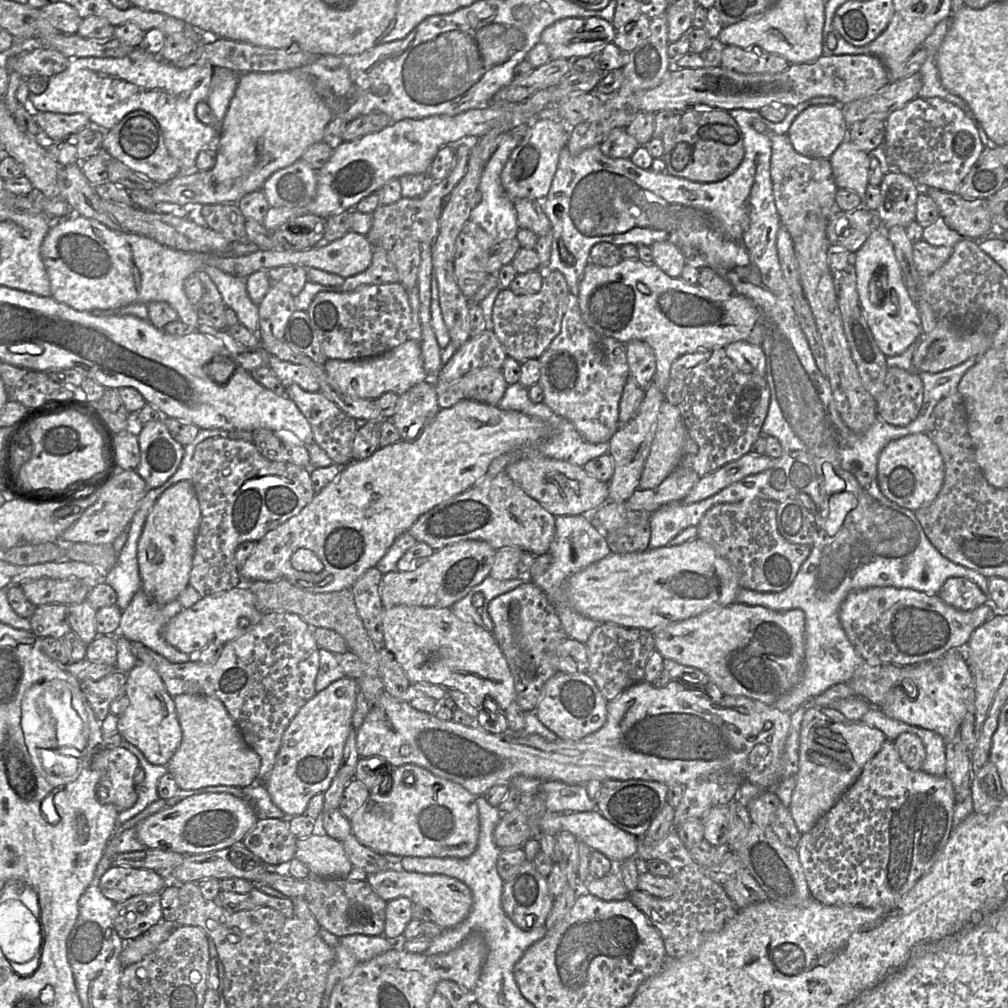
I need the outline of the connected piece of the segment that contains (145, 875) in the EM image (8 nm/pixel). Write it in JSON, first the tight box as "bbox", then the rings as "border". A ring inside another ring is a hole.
{"bbox":[100,865,170,904],"border":[[[112,865],[100,880],[100,890],[116,904],[132,896],[160,893],[170,882],[154,870]]]}

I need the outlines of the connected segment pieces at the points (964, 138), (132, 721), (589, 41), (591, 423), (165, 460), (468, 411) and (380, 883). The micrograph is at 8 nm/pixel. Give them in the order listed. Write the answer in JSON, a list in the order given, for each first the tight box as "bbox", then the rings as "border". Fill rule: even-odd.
[{"bbox":[884,97,984,193],"border":[[[916,97],[885,121],[884,150],[890,172],[909,176],[919,187],[955,193],[984,146],[973,121],[941,98]]]},{"bbox":[118,661,182,766],"border":[[[138,661],[128,672],[125,686],[128,706],[118,717],[118,733],[136,746],[153,765],[166,766],[182,741],[182,729],[172,697],[156,670]]]},{"bbox":[541,17,616,60],"border":[[[599,17],[565,18],[548,26],[541,34],[551,60],[588,57],[614,40],[616,30]]]},{"bbox":[538,294,629,443],"border":[[[569,294],[560,333],[538,358],[543,403],[570,421],[590,443],[609,442],[619,428],[619,405],[629,376],[626,344],[590,328],[581,315],[578,297]]]},{"bbox":[136,419,184,489],"border":[[[162,419],[144,424],[138,441],[140,463],[136,472],[146,482],[148,489],[162,486],[177,471],[184,456],[184,446],[171,436]]]},{"bbox":[240,400,551,593],"border":[[[462,400],[450,408],[440,409],[416,440],[399,440],[379,447],[370,457],[342,466],[336,479],[316,493],[296,516],[270,530],[256,542],[253,553],[240,567],[240,575],[247,582],[271,582],[284,578],[311,593],[351,588],[368,569],[375,567],[395,539],[407,532],[422,514],[485,478],[493,459],[519,449],[535,448],[551,435],[550,425],[539,418],[478,401]],[[300,548],[312,550],[322,561],[324,569],[319,573],[296,570],[291,564],[291,557]],[[328,575],[333,576],[329,584],[321,587],[310,584],[317,584]]]},{"bbox":[366,869,473,929],"border":[[[401,869],[367,874],[366,881],[374,891],[385,901],[398,897],[406,897],[414,904],[427,911],[428,919],[442,929],[454,927],[461,923],[470,913],[473,905],[473,895],[470,888],[462,881],[442,875],[409,872]]]}]

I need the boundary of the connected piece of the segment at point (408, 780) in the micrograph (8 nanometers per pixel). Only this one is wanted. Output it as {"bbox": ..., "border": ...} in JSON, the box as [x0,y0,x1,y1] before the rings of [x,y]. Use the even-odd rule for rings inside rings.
{"bbox":[349,764,480,857],"border":[[[415,764],[393,768],[392,787],[386,794],[369,791],[364,805],[349,819],[352,834],[358,841],[378,854],[393,854],[400,857],[469,857],[476,849],[480,821],[477,796],[460,784],[440,778]]]}

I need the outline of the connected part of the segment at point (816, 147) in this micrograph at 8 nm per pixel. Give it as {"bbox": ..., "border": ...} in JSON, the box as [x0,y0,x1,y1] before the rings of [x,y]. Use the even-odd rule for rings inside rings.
{"bbox":[788,105,848,159],"border":[[[814,105],[805,109],[792,122],[788,137],[801,155],[830,159],[848,136],[841,106]]]}

